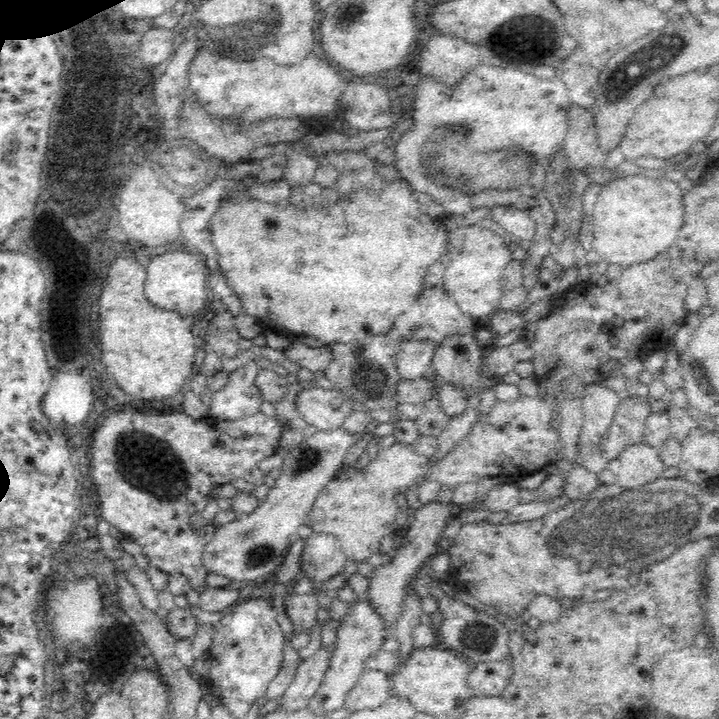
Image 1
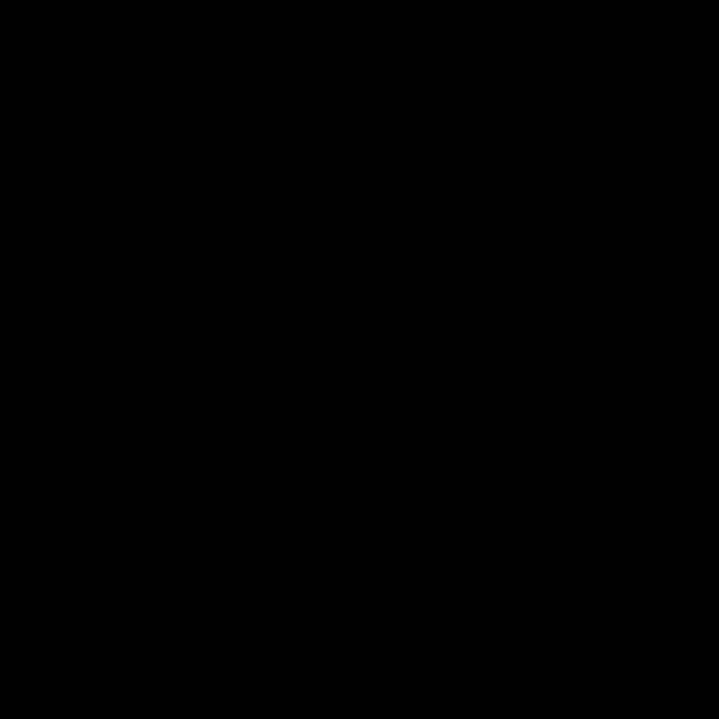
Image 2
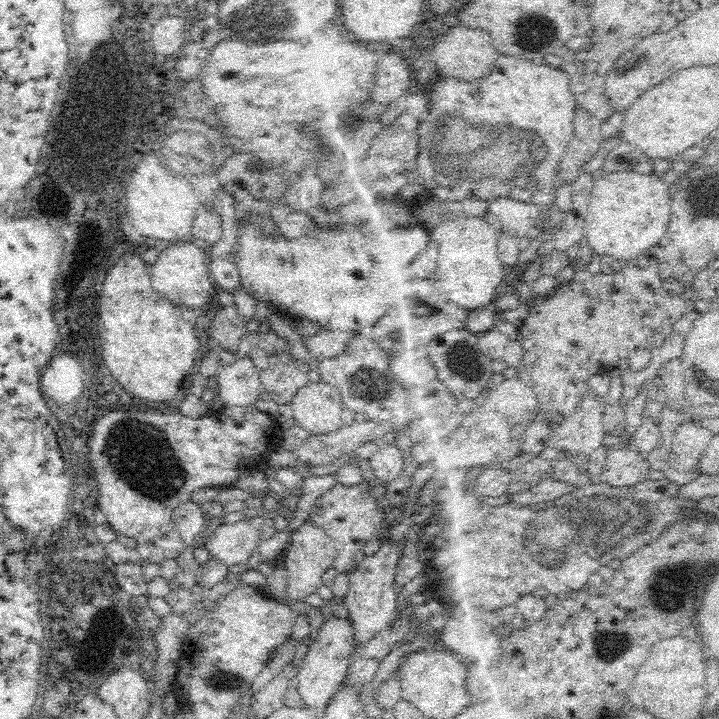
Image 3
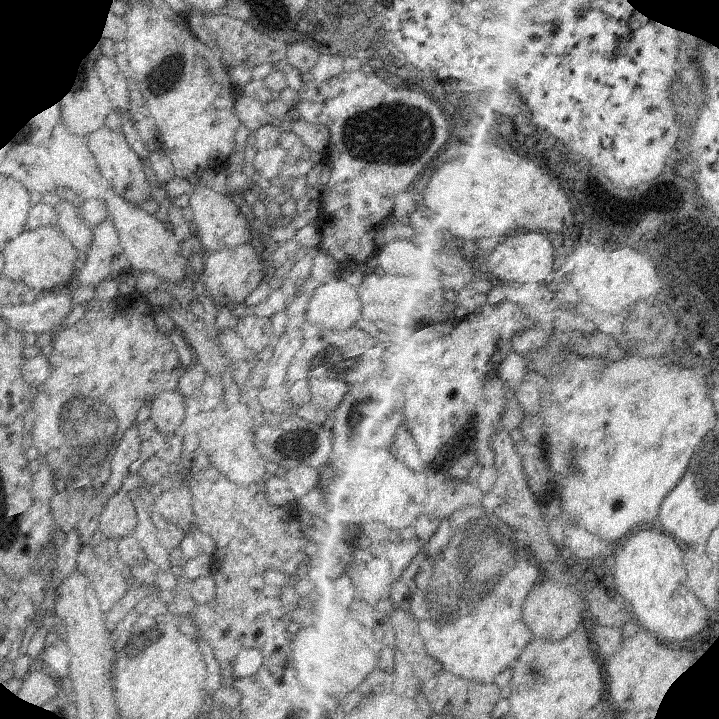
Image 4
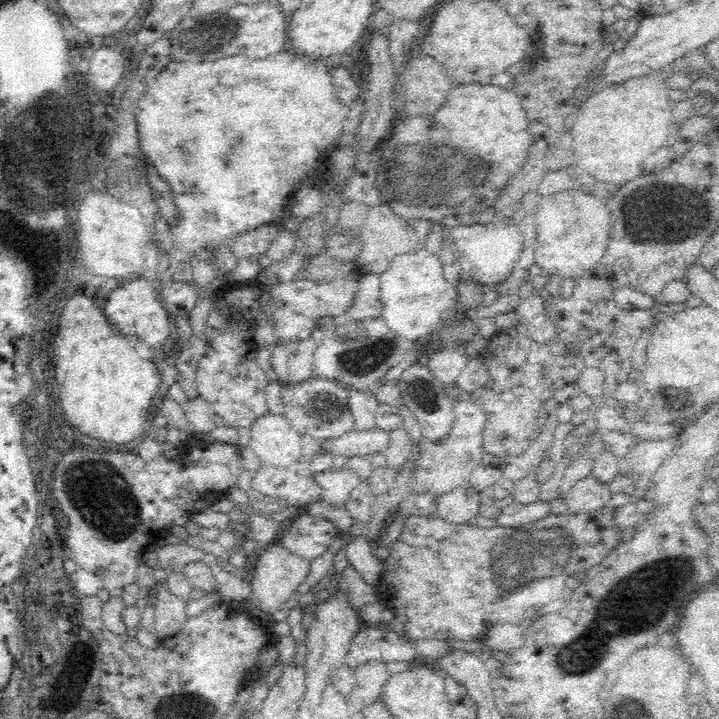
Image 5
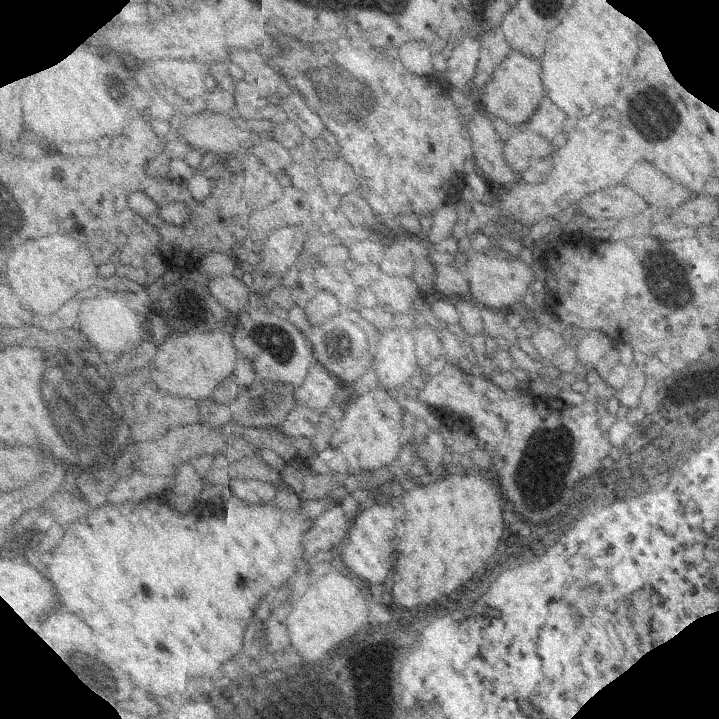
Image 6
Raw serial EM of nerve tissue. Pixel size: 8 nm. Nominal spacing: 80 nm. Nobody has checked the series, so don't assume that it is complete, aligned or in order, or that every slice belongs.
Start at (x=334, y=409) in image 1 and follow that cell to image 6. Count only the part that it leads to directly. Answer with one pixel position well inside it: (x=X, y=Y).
(x=395, y=364)

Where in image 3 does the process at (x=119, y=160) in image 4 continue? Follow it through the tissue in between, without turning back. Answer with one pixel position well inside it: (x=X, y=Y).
(x=324, y=670)

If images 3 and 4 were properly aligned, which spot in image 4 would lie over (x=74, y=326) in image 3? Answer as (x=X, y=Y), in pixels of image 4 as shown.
(x=546, y=141)

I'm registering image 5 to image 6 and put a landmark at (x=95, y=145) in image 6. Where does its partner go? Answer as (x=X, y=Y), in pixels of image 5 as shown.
(x=645, y=346)

